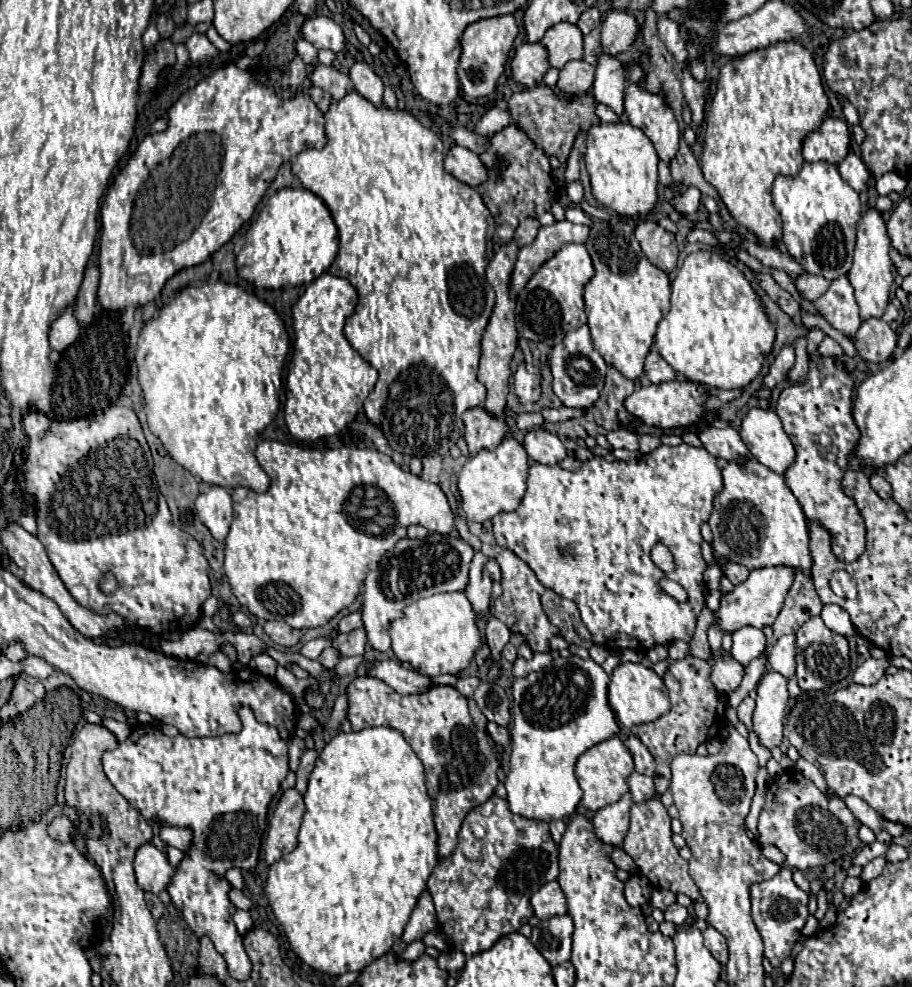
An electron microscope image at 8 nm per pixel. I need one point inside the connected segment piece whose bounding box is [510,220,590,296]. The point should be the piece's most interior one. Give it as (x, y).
(550, 239)

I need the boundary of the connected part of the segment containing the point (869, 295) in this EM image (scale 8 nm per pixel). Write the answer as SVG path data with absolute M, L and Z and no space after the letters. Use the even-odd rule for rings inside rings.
M866 210L860 224L858 224L858 240L854 248L854 264L848 272L848 280L856 292L856 302L860 306L860 318L882 318L888 302L890 302L890 286L894 282L894 264L888 256L890 250L890 238L886 232L886 226L882 222L882 216L878 210Z

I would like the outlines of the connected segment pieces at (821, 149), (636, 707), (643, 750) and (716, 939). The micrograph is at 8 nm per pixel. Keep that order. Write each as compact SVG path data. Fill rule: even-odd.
M826 118L822 126L804 140L806 162L840 164L850 150L850 128L844 120Z
M632 662L620 664L612 672L612 680L608 684L608 702L618 722L622 722L626 728L654 722L656 718L660 718L670 710L670 698L662 678L652 668L646 668L642 664L632 664Z
M630 734L626 740L626 748L630 750L630 754L634 756L634 764L636 764L636 772L646 774L646 776L654 776L656 770L656 762L654 756L648 752L648 748L640 742L640 738L636 734Z
M708 926L708 928L706 928L706 932L704 932L704 944L706 944L706 948L710 950L710 954L712 954L722 966L726 966L726 962L728 962L726 938L724 938L714 926Z

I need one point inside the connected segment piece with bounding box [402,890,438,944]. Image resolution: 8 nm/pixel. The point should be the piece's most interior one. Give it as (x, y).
(423, 919)

